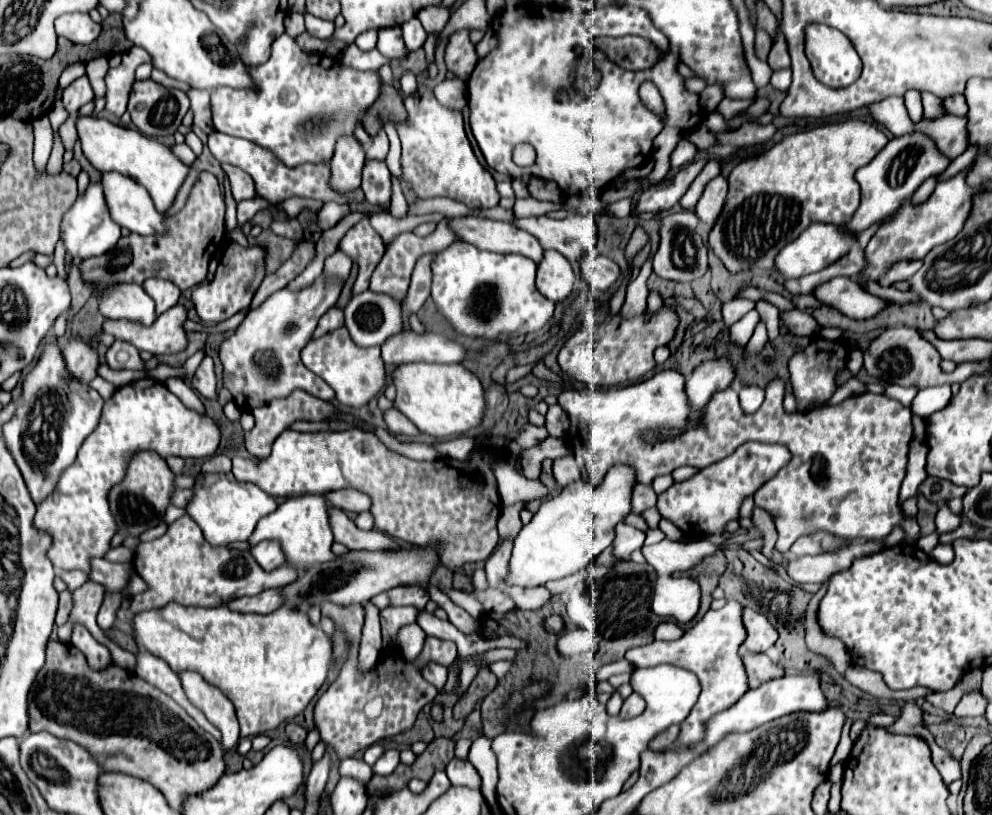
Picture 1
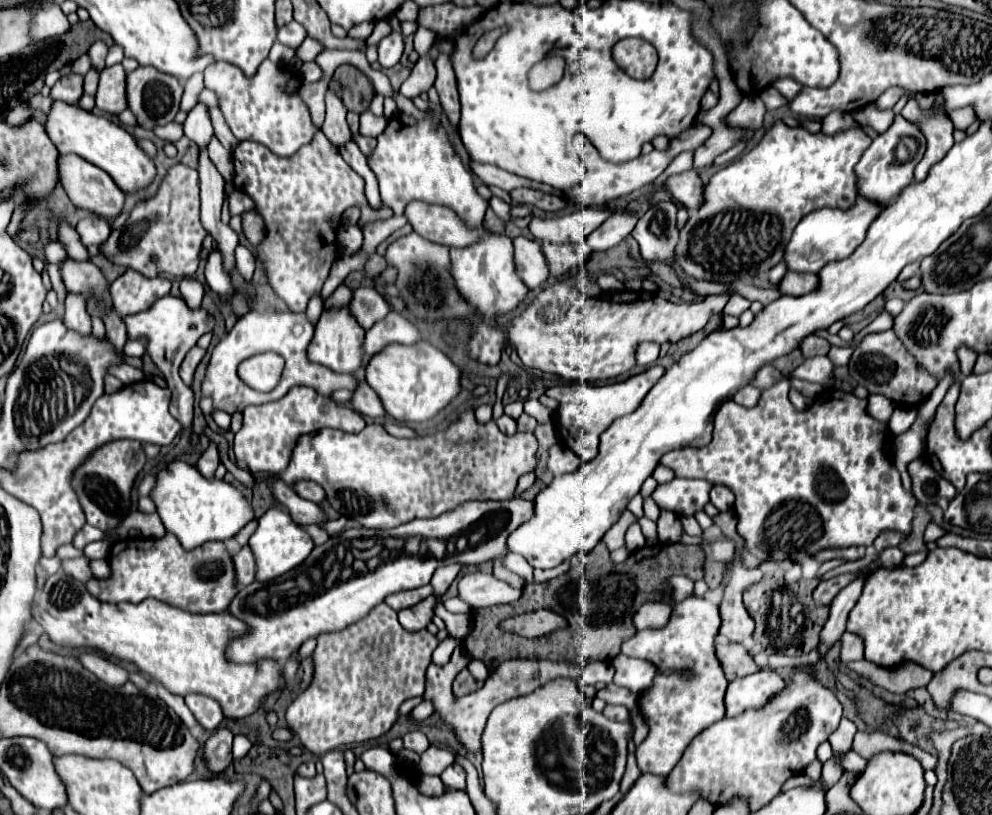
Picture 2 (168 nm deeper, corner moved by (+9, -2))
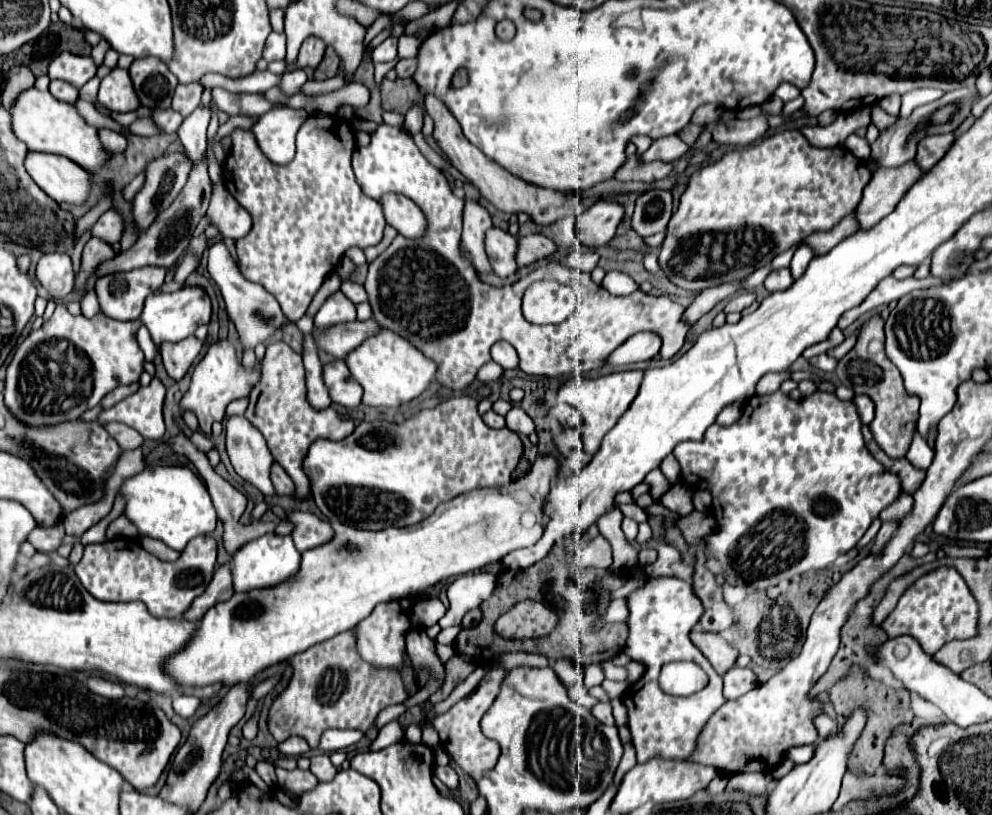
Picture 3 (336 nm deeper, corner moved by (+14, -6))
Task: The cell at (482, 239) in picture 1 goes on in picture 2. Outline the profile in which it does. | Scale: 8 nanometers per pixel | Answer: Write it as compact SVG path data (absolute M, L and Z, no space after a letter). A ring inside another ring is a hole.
M411 201L405 207L405 217L411 223L413 231L419 233L423 239L447 247L467 247L481 235L477 227L467 229L455 215L455 211L441 205Z

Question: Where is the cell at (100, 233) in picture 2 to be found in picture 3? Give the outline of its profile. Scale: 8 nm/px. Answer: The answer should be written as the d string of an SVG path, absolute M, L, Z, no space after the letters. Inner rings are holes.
M106 211L92 227L92 237L98 237L106 243L118 243L122 235L122 219L116 211Z

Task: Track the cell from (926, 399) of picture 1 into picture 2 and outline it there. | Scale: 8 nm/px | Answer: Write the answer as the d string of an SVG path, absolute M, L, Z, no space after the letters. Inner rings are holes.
M897 407L897 409L893 411L891 419L889 419L889 429L891 429L891 433L893 433L893 435L905 433L905 431L913 425L913 421L917 419L917 411L919 411L919 409L901 409L901 407Z

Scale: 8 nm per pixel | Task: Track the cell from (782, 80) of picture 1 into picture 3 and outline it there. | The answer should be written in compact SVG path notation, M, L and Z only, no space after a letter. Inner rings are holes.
M782 83L778 89L776 89L776 93L774 93L776 97L780 97L784 103L786 101L792 101L792 99L796 99L798 95L800 95L800 89L796 87L796 85L792 85L792 83Z

